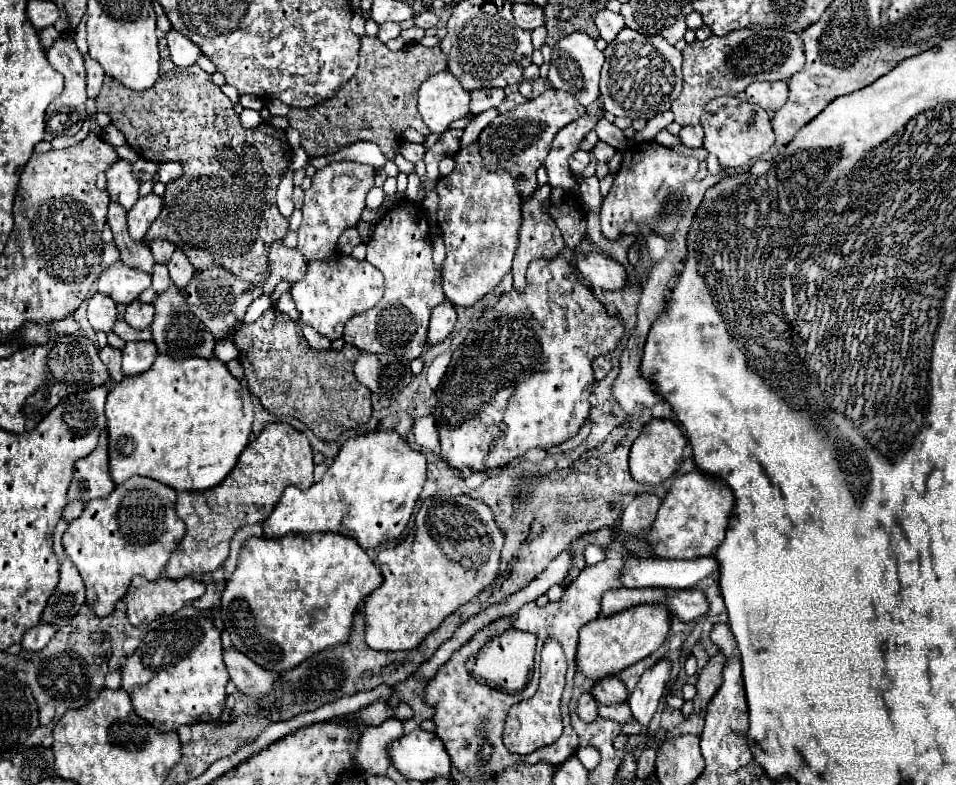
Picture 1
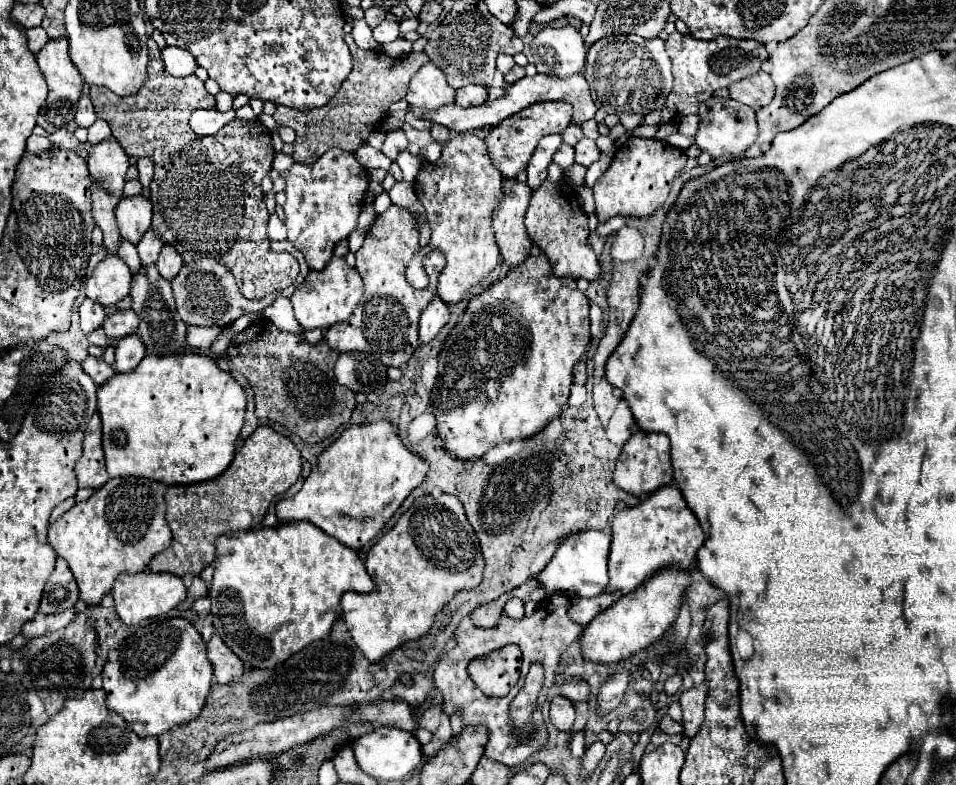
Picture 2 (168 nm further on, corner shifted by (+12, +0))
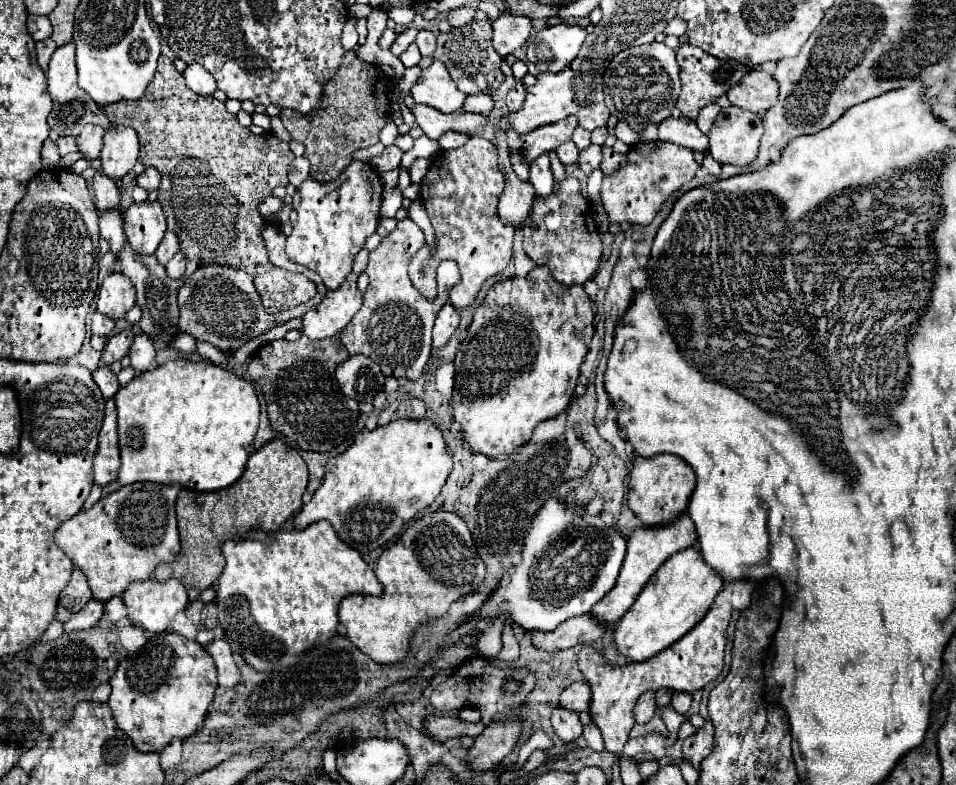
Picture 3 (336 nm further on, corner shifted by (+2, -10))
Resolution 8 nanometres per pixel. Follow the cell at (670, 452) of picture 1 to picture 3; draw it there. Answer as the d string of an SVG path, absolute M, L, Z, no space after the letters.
M659 454L653 458L637 456L629 478L627 502L629 508L641 518L645 526L667 524L671 522L671 518L677 518L681 512L687 510L687 502L693 488L695 488L695 472L679 456L673 454Z

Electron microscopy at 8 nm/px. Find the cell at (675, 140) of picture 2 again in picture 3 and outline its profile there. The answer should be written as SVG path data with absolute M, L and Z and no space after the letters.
M681 116L681 118L665 118L659 124L659 140L673 142L677 146L689 148L693 152L707 152L707 136L701 134L693 120Z

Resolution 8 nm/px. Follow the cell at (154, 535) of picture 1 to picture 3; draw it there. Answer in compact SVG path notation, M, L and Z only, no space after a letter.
M151 482L121 486L117 492L101 498L93 508L81 510L57 528L57 546L83 570L95 600L107 602L113 596L121 596L133 580L149 580L157 564L177 558L181 550L175 520L179 490L179 486Z

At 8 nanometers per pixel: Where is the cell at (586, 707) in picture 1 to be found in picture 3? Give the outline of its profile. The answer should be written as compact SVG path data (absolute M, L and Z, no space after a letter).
M561 706L553 710L551 724L553 724L553 730L557 732L557 736L563 742L573 742L583 732L583 724L579 722L579 714L577 712L569 712L569 710L561 708Z

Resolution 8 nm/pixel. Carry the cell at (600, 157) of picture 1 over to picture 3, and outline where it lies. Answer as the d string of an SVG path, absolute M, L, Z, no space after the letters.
M591 144L589 148L585 148L585 150L581 152L581 156L579 156L579 168L589 176L595 168L599 168L601 158L603 158L603 154L601 154L601 146Z

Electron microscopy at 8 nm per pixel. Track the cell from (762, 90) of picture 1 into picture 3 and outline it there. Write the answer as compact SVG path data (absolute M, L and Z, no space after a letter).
M751 70L727 94L727 98L733 106L745 108L759 116L763 116L773 106L773 102L777 102L777 96L779 96L777 80L763 70Z

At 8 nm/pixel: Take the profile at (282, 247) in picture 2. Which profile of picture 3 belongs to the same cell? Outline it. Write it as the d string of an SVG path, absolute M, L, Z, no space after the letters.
M267 224L267 230L263 230L263 238L267 244L267 252L269 252L269 260L285 270L297 270L309 276L309 280L313 280L317 284L317 296L301 306L291 308L289 312L275 312L275 314L267 314L261 306L261 298L253 286L253 280L249 276L245 276L245 272L235 270L231 266L219 266L219 264L207 264L207 266L199 266L189 278L185 278L181 290L179 290L179 302L181 302L181 318L179 318L179 326L183 332L195 336L197 340L205 340L221 350L237 350L241 348L245 342L249 342L251 338L267 332L269 328L283 324L291 318L301 318L305 314L305 310L317 306L321 302L321 298L325 296L327 288L323 284L323 280L319 278L319 274L315 274L313 270L309 270L307 266L299 266L293 260L287 258L285 254L285 236L281 232L279 226Z

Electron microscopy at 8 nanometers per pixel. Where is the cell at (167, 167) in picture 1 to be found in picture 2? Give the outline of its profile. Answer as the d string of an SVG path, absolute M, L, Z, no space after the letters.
M139 158L137 160L137 170L139 170L139 182L143 186L149 186L151 178L153 178L153 162L147 158Z

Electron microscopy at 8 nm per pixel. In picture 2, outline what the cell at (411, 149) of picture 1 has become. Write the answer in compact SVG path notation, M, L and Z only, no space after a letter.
M401 128L391 130L391 132L385 134L383 146L381 146L381 152L383 152L385 156L389 156L391 160L395 160L397 154L399 154L399 150L403 150L403 148L407 148L407 138L405 138L405 134L403 134Z

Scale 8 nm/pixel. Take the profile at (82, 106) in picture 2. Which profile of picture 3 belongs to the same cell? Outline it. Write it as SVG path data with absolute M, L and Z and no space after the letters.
M87 124L81 134L77 136L77 144L79 144L79 152L83 152L85 158L89 160L95 160L101 152L101 146L103 146L103 134L105 130L97 124Z

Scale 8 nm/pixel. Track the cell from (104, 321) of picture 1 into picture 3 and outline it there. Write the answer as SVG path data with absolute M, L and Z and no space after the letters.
M95 312L91 316L91 332L97 336L111 336L113 326L115 326L115 322L111 318L105 318L105 314L101 314L101 312Z

